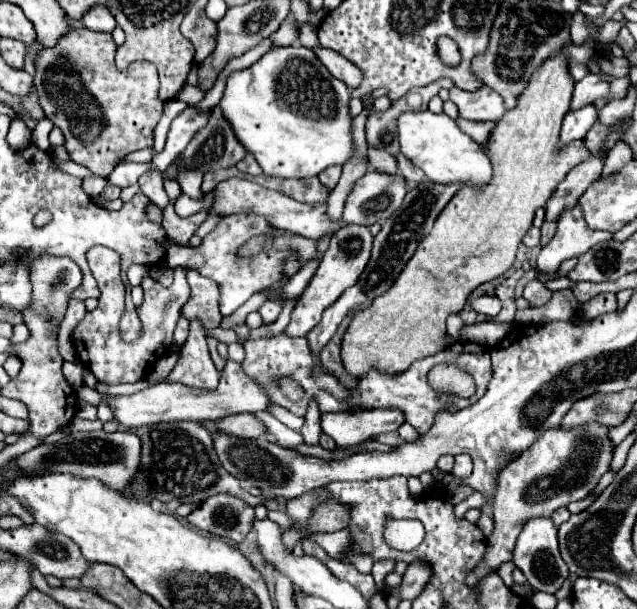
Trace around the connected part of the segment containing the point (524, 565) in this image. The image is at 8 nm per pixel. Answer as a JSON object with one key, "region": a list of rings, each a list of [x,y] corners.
{"region":[[[538,517],[538,519],[530,519],[522,533],[520,533],[520,543],[516,543],[514,549],[514,565],[524,573],[526,581],[536,589],[536,591],[546,591],[546,593],[556,593],[562,583],[568,579],[568,567],[564,563],[564,559],[560,557],[560,549],[558,549],[558,539],[556,539],[556,527],[552,525],[550,519]]]}

